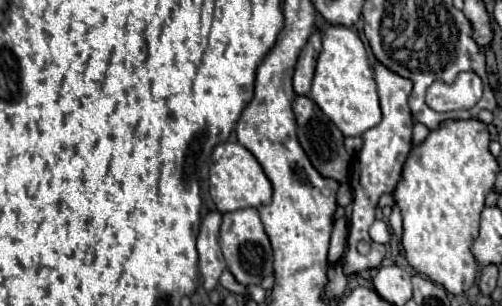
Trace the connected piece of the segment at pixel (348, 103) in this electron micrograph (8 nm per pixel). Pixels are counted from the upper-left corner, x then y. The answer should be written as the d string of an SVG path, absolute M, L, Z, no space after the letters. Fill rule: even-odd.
M329 26L323 32L323 48L317 58L317 68L309 98L335 122L345 136L361 136L377 126L383 118L373 68L369 64L361 38L347 26Z

